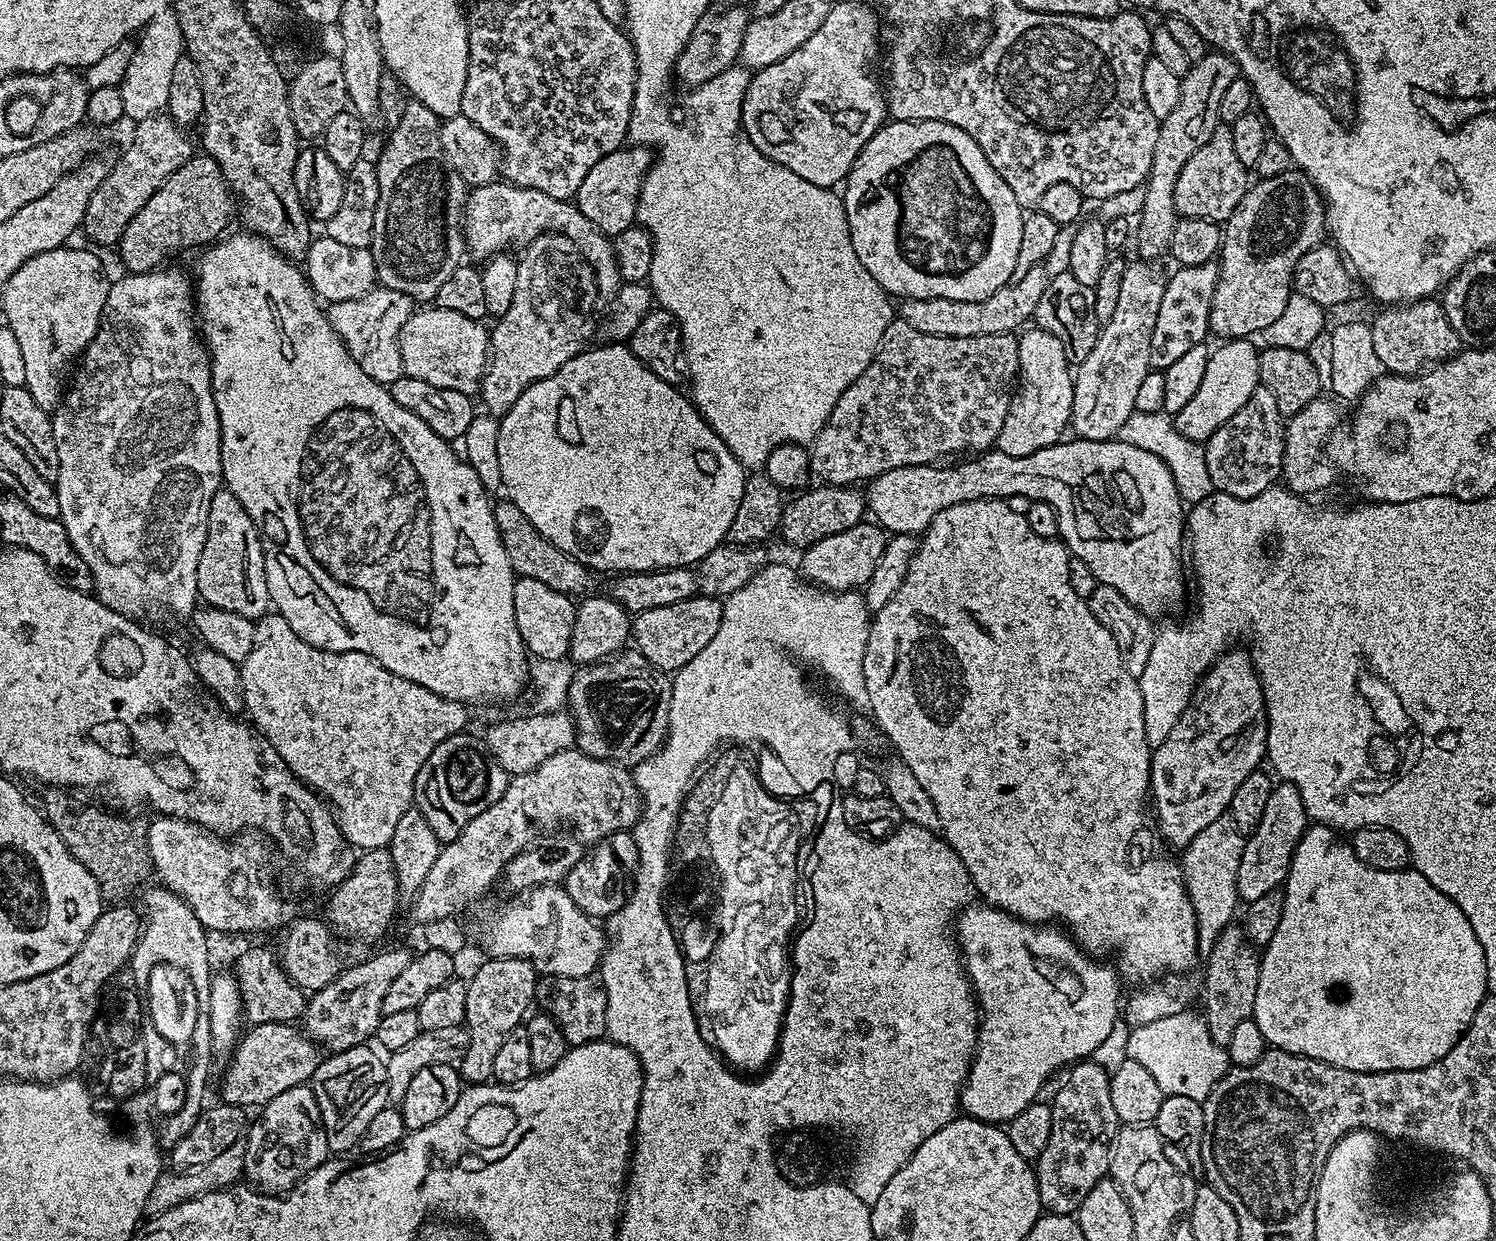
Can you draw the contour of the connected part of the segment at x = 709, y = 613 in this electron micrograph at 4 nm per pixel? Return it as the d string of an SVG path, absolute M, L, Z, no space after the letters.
M697 594L682 602L673 602L671 606L654 606L654 610L635 613L631 635L635 651L642 653L653 668L675 674L710 643L714 634L718 634L723 609L723 603L717 597Z

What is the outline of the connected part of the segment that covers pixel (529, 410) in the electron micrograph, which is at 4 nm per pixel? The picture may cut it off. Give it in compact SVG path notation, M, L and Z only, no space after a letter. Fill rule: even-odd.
M601 343L600 348L595 346L589 347L587 350L580 352L574 358L570 358L570 362L566 362L557 372L550 374L546 378L542 378L538 382L534 382L523 392L518 398L518 402L514 402L514 406L510 406L510 410L502 417L499 417L500 429L498 430L498 465L501 470L502 492L507 499L514 502L514 506L518 506L518 510L522 510L522 514L526 514L526 518L530 518L530 522L534 522L534 530L538 530L538 534L542 534L542 538L546 538L554 546L558 546L558 550L562 550L566 554L570 554L578 562L582 562L586 567L595 570L597 573L608 572L607 574L623 574L626 572L656 572L660 568L687 568L689 566L699 565L702 558L706 558L706 554L710 554L710 550L717 548L719 544L725 543L728 531L730 530L730 522L734 522L734 514L738 514L738 502L742 502L742 490L746 479L746 469L738 462L738 458L734 458L734 454L730 454L730 450L726 446L726 442L722 442L722 438L718 438L718 434L714 434L714 430L705 422L704 416L700 409L692 403L687 395L684 396L679 391L677 385L667 384L662 378L658 378L658 374L654 374L644 363L634 355L631 347L624 344L605 344Z

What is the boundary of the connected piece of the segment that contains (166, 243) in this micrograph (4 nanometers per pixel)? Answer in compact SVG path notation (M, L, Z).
M194 154L170 174L150 196L150 202L130 218L126 230L120 235L120 260L129 273L155 272L171 252L198 244L206 246L218 240L227 231L225 228L235 210L234 193L221 167L210 155Z

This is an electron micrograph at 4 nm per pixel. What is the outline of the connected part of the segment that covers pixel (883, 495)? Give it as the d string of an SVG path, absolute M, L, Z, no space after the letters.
M1119 438L1071 439L1034 450L1034 454L1025 456L989 450L943 466L919 464L886 470L886 474L878 474L867 481L867 511L871 519L889 534L920 534L935 516L950 506L975 500L1007 501L1014 494L1026 495L1032 501L1041 500L1054 506L1058 514L1059 539L1067 544L1075 559L1090 566L1090 574L1094 574L1097 584L1114 586L1114 590L1118 590L1130 606L1150 618L1156 618L1160 611L1168 612L1178 607L1184 600L1184 576L1186 580L1185 565L1184 568L1180 565L1180 552L1182 556L1186 548L1186 505L1180 498L1168 464L1150 454L1150 450L1138 450L1138 446L1130 446Z

